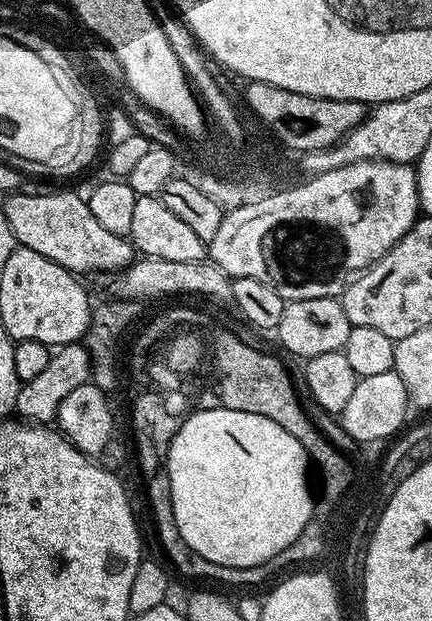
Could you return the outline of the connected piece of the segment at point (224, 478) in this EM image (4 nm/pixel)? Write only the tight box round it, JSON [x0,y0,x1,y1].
[166,407,314,567]

